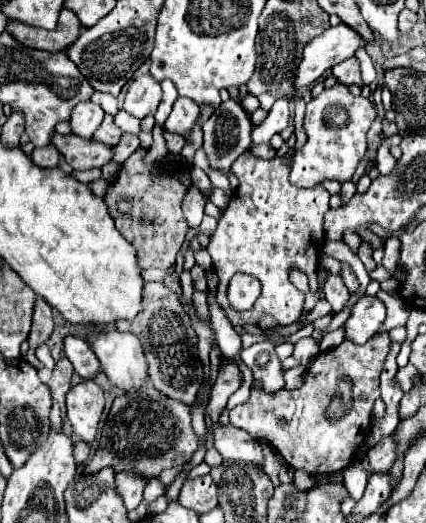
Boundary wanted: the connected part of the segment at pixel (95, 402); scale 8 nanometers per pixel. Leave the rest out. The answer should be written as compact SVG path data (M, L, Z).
M84 380L70 388L70 392L66 394L66 406L74 434L90 444L96 436L98 420L104 410L102 388L94 380Z

